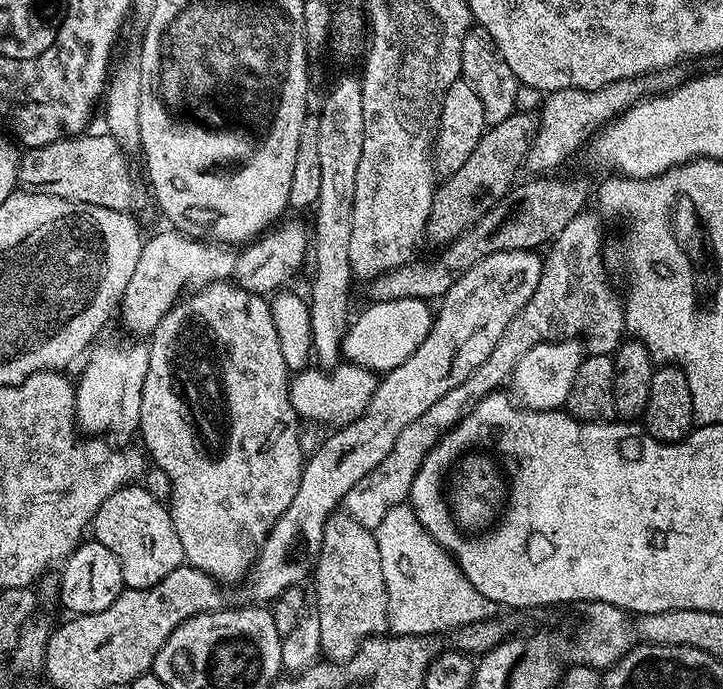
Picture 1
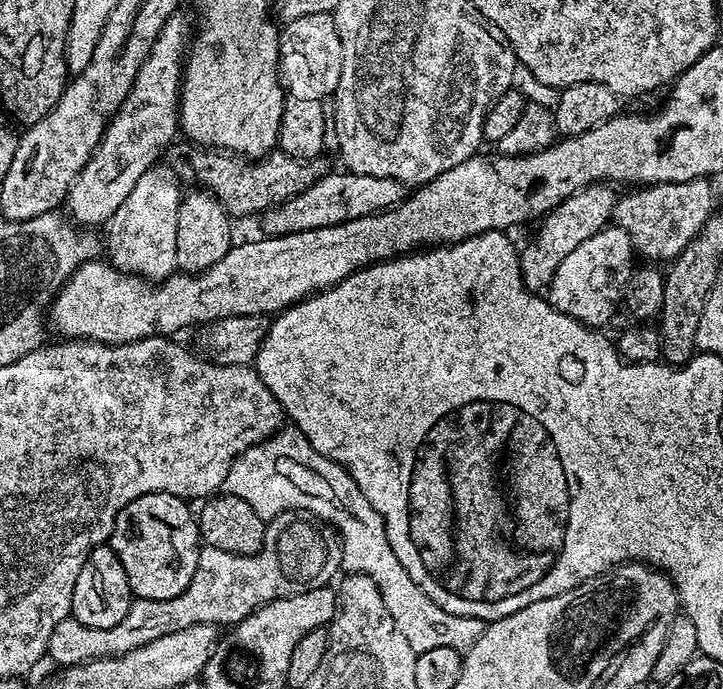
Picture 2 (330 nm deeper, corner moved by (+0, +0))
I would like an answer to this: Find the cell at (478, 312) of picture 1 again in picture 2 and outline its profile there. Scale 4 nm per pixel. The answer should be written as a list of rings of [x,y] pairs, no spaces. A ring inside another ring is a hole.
[[[607,183],[592,184],[566,198],[555,210],[543,217],[541,224],[544,225],[536,232],[537,240],[528,249],[520,252],[520,273],[527,288],[547,289],[558,270],[558,262],[562,262],[562,258],[566,258],[570,250],[582,246],[586,238],[594,238],[594,234],[601,232],[613,219],[617,199],[618,192],[615,187]]]

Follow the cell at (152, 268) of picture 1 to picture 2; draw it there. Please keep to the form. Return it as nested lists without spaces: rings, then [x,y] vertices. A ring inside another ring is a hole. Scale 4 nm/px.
[[[347,170],[329,171],[314,186],[302,190],[284,204],[269,208],[259,217],[264,236],[285,236],[295,232],[305,232],[315,228],[325,228],[341,224],[343,220],[357,220],[374,216],[377,212],[386,212],[396,207],[406,195],[405,185],[394,178],[374,178],[370,174],[354,174]]]

